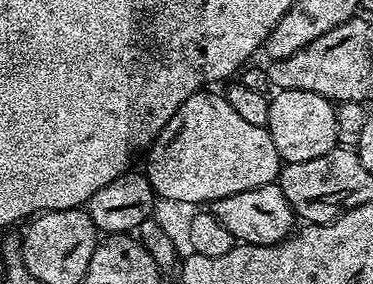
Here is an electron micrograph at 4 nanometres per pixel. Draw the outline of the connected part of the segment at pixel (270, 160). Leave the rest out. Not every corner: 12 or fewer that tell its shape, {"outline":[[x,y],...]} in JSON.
{"outline":[[186,97],[147,148],[161,200],[211,205],[277,182],[268,128]]}

